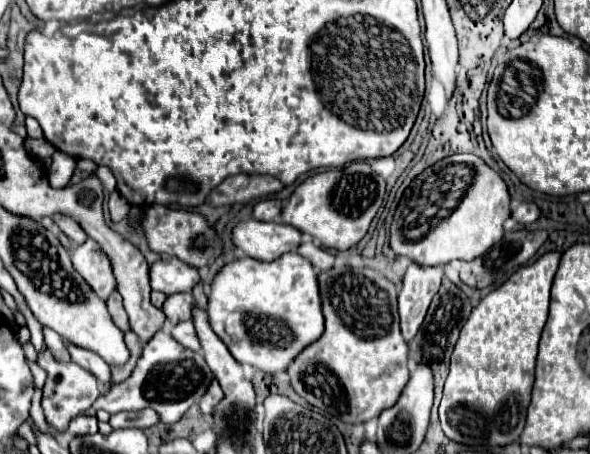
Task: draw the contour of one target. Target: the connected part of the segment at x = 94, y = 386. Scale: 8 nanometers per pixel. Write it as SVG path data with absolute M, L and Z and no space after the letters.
M45 350L43 354L39 354L39 366L43 370L47 370L47 382L45 382L45 388L43 388L43 412L45 412L45 418L51 426L55 426L57 430L65 432L67 424L83 410L87 410L95 400L97 396L101 394L99 392L99 384L95 380L95 376L91 372L85 372L81 366L77 366L75 362L57 362L49 350Z

